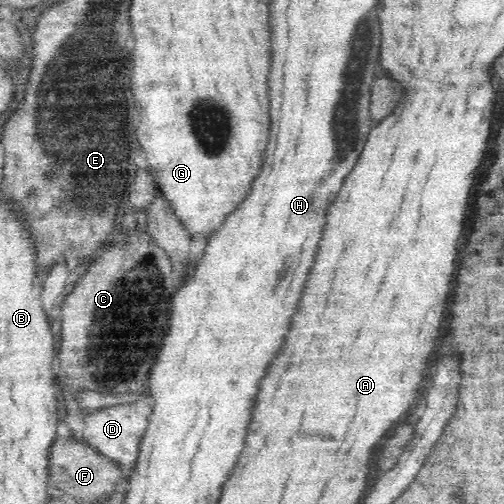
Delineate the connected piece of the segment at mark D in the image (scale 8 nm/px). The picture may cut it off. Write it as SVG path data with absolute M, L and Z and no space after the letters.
M148 396L142 397L140 400L100 407L85 416L82 438L100 454L116 462L119 468L124 468L126 472L123 473L123 476L128 476L128 472L132 470L134 460L138 456L138 440L142 438L142 432L146 430L150 411L151 403Z

